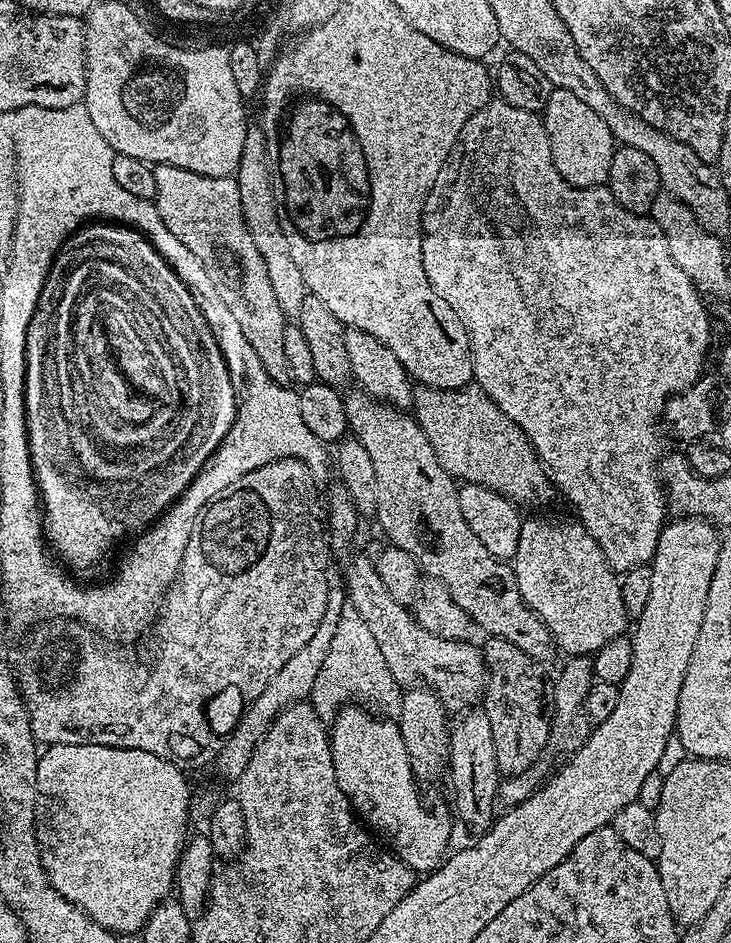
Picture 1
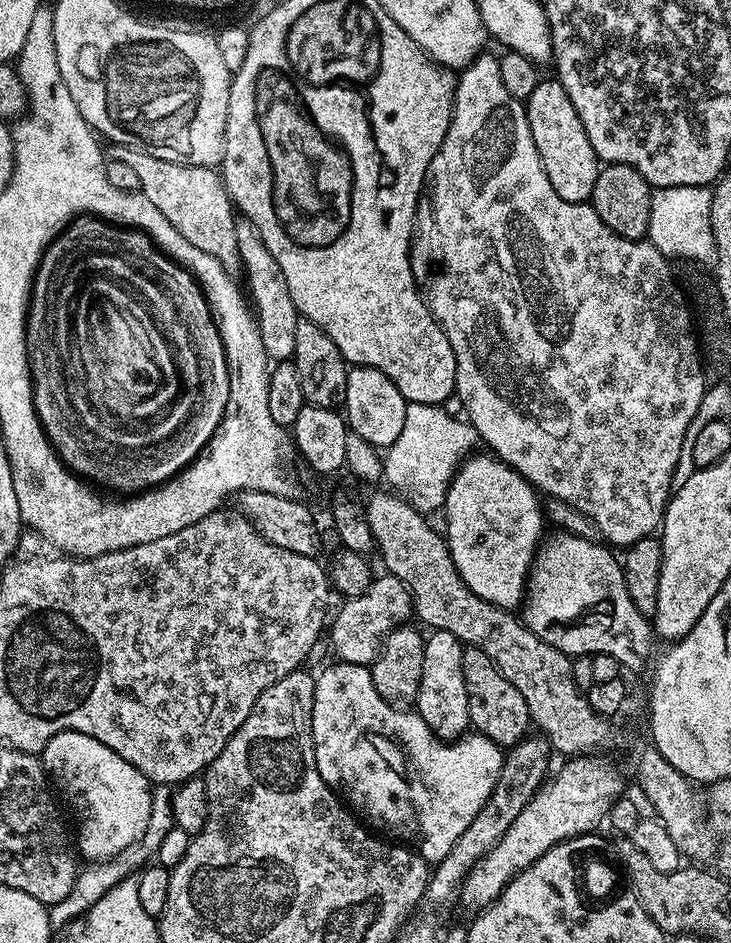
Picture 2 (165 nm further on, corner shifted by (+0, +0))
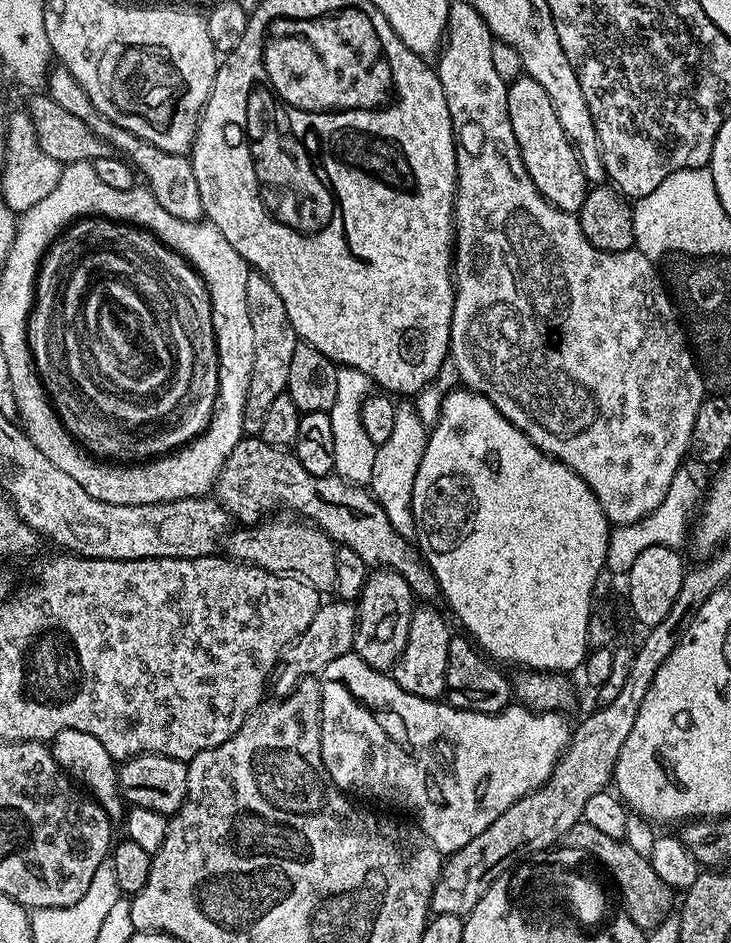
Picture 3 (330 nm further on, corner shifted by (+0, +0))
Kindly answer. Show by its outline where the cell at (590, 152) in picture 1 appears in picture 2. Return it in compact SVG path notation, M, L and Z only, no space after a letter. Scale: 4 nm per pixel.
M544 78L538 86L534 86L534 94L530 94L526 107L534 146L542 158L542 166L546 166L546 178L550 178L550 186L554 186L558 198L575 204L591 201L602 162L596 157L594 146L590 146L590 138L586 138L586 126L582 126L582 118L578 118L578 110L574 110L570 94L566 94L559 80Z

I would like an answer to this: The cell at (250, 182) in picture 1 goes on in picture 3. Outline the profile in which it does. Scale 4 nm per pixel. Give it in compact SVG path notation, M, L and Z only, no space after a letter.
M252 270L248 273L246 306L250 310L250 323L254 329L254 370L250 374L250 390L246 390L242 426L247 435L259 436L262 422L266 422L266 414L270 414L274 398L278 398L278 394L285 392L288 387L290 362L294 359L294 346L298 337L294 326L290 326L290 318L286 318L282 297L261 272Z

